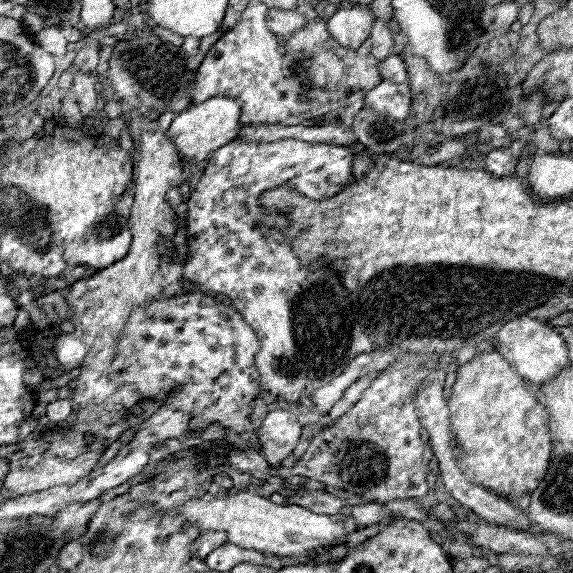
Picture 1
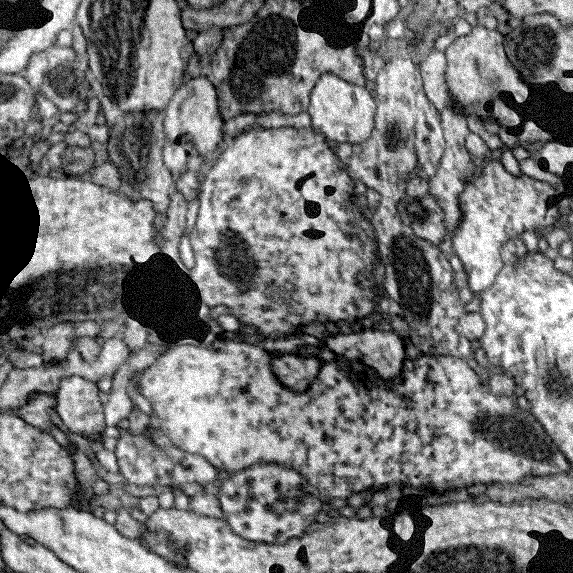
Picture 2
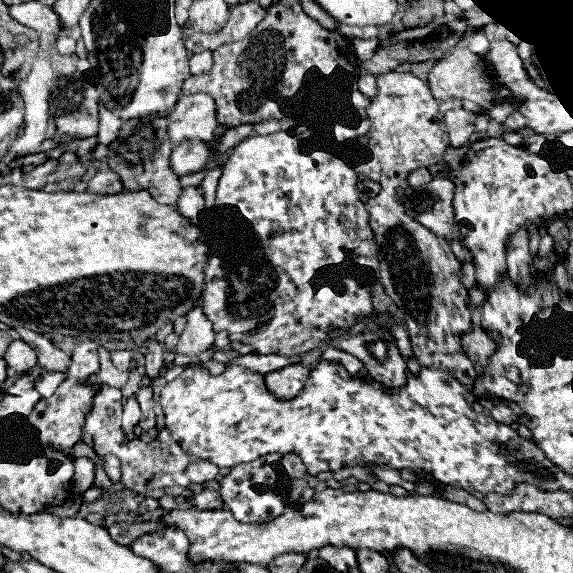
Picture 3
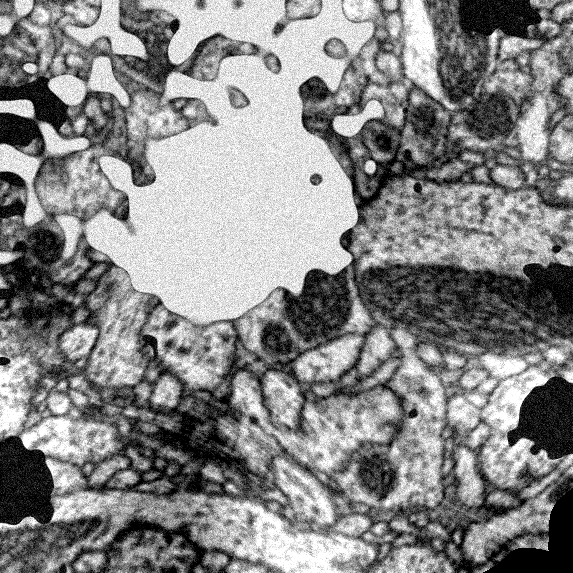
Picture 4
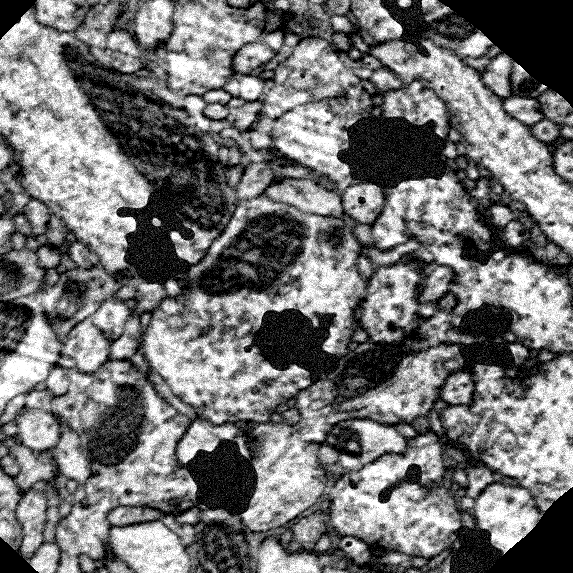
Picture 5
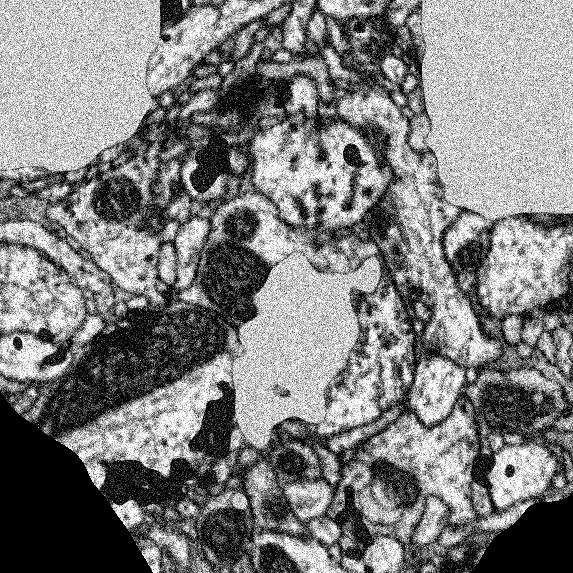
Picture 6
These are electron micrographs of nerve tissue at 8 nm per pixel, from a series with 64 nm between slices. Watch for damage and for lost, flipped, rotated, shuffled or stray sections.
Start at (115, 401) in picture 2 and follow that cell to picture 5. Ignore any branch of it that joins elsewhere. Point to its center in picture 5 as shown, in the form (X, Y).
(250, 87)

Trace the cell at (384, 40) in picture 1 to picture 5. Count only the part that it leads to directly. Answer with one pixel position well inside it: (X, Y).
(12, 411)

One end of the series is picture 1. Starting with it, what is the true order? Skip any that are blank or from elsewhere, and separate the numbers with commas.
1, 6, 4, 5, 3, 2

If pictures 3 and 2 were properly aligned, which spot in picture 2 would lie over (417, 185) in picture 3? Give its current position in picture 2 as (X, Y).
(420, 195)

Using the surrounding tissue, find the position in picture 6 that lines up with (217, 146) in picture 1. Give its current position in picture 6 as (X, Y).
(416, 379)

